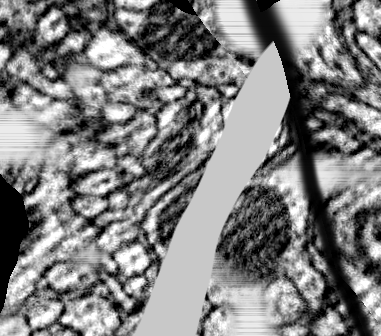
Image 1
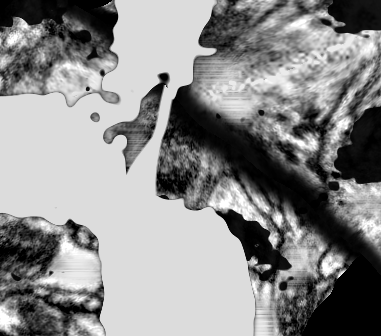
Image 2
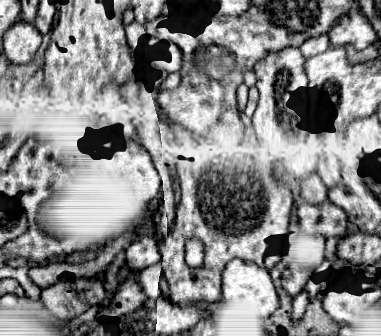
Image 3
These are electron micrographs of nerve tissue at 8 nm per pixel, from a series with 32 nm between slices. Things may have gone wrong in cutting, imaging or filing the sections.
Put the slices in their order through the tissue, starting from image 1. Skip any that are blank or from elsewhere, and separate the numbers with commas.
1, 2, 3

